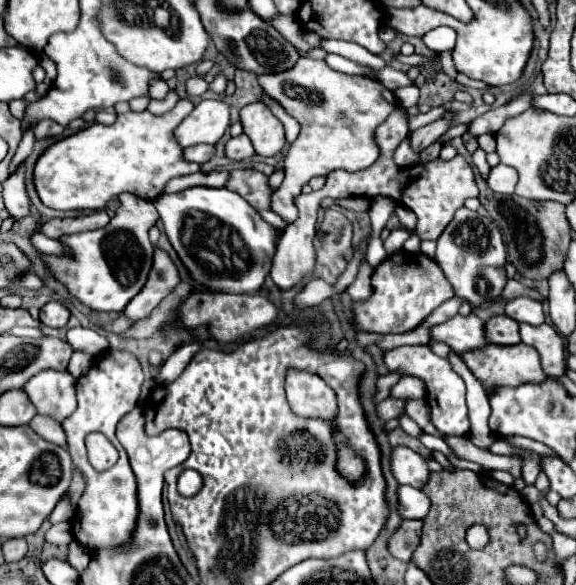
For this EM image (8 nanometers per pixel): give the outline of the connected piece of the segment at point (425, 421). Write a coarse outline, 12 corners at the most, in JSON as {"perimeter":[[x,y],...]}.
{"perimeter":[[409,399],[405,413],[425,431],[443,437],[431,425],[425,399]]}

